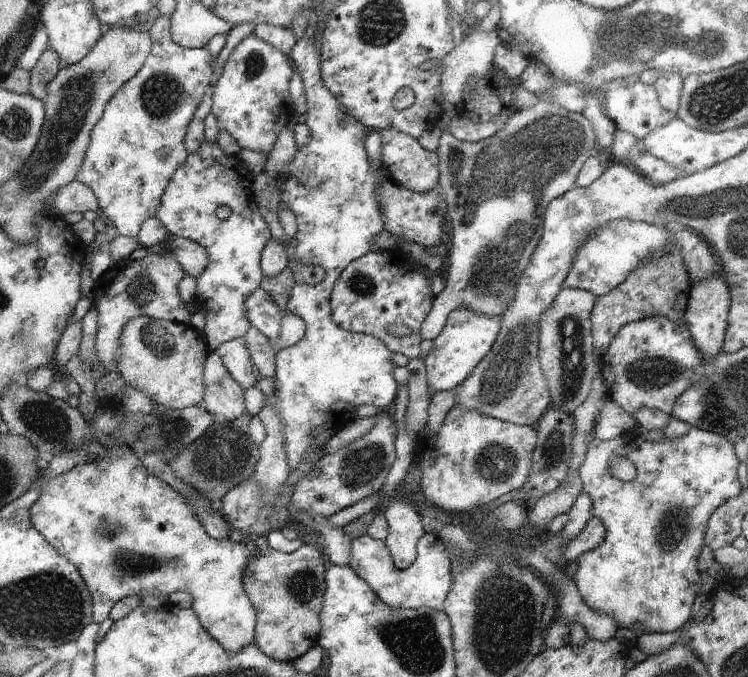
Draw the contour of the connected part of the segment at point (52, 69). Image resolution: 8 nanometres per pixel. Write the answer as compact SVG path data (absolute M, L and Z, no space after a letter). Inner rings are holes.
M49 48L40 55L38 62L30 70L30 86L29 94L34 98L41 100L43 103L46 100L47 86L51 80L58 74L61 58Z

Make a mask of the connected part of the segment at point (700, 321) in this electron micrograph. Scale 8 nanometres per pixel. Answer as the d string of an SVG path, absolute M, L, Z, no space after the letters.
M722 275L691 283L683 320L692 335L693 343L698 347L698 350L701 350L707 361L714 358L723 347L727 329L727 316L731 307L731 295L732 293Z

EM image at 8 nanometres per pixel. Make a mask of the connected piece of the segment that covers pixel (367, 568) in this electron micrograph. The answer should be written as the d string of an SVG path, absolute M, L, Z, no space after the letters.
M425 533L417 544L417 558L405 569L400 569L393 563L392 555L384 541L373 539L370 535L363 535L351 540L351 559L349 567L374 591L374 594L391 609L419 609L426 607L441 610L443 602L449 596L452 586L451 560L447 555L447 548L436 534Z

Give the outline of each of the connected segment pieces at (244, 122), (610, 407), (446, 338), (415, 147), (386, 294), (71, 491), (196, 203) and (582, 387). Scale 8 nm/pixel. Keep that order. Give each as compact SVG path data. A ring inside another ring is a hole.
M251 34L229 55L224 70L211 86L211 113L240 148L256 150L268 156L283 126L293 120L292 103L286 98L294 66L276 47Z
M609 396L600 409L600 414L595 418L595 438L610 440L633 431L635 418L625 413Z
M464 307L453 310L446 319L443 331L432 341L432 347L424 360L430 392L459 387L490 352L500 329L500 317L489 319L486 315L477 315Z
M395 128L380 129L378 132L382 142L382 170L390 179L417 193L438 189L439 158L435 152L422 148L418 139Z
M370 252L353 260L334 283L330 302L334 322L343 329L353 333L364 333L381 340L391 352L401 352L409 359L420 354L421 324L430 312L435 294L431 289L431 280L428 272L414 264L404 264L402 258L394 252Z
M128 445L120 448L123 451L122 456L116 454L110 458L104 458L100 462L93 462L90 464L81 464L73 466L69 471L60 473L59 475L51 476L41 472L36 484L40 487L40 494L38 500L31 506L30 520L32 526L49 542L64 558L67 558L78 568L80 576L84 578L90 594L92 594L92 612L93 622L100 624L108 618L109 611L118 600L126 598L126 596L142 596L144 593L152 593L153 595L168 595L176 590L188 592L193 598L192 608L199 618L200 624L204 630L211 634L220 646L224 647L229 654L241 651L245 646L254 644L255 626L257 623L256 609L252 606L248 595L243 587L243 572L247 568L250 554L250 540L246 539L240 543L230 541L230 539L216 540L204 530L203 524L200 522L193 506L182 496L178 491L175 491L169 484L161 481L157 476L146 472L144 466L134 456L133 451Z
M206 140L203 145L194 153L189 154L187 159L184 161L184 164L176 170L176 172L172 175L170 182L166 185L166 190L161 198L160 206L158 207L156 218L164 224L166 230L170 232L170 234L176 234L178 237L184 237L185 239L193 240L203 246L206 249L208 255L208 264L206 265L206 270L202 272L202 274L196 279L197 280L197 294L198 299L194 302L193 311L203 312L205 314L205 327L204 330L200 333L204 342L206 342L207 347L210 352L215 352L215 350L225 342L228 342L232 339L237 339L240 337L244 337L248 329L251 327L250 321L248 320L246 314L246 299L255 292L256 289L260 288L262 277L265 275L263 270L261 269L261 256L262 249L266 246L268 239L272 238L271 230L268 228L266 222L260 213L258 212L258 206L256 206L255 198L253 197L253 191L251 188L252 180L254 179L254 175L247 169L245 164L242 162L239 156L237 155L225 155L223 150L218 146L218 143L208 143ZM218 206L229 206L231 208L231 216L226 220L218 219L216 215L216 208Z
M562 288L537 320L539 363L549 386L550 407L567 412L570 416L588 398L592 380L598 376L590 320L595 300L596 297L584 289Z

